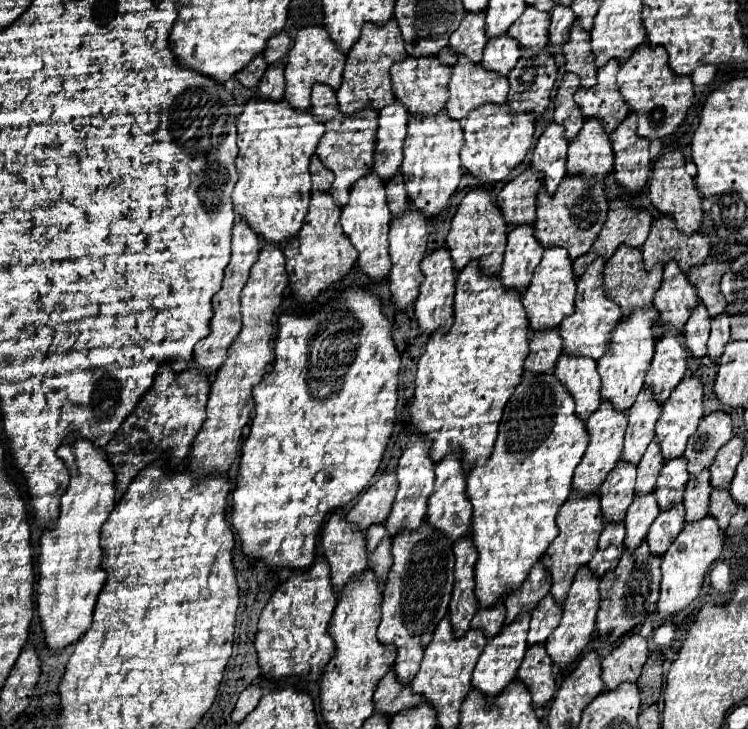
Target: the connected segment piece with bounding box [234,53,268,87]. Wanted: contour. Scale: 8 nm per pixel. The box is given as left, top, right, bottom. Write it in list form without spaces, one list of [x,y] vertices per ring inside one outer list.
[[[260,53],[260,55],[256,55],[242,71],[238,71],[238,73],[234,75],[234,79],[238,79],[244,87],[256,87],[258,81],[262,79],[262,73],[266,71],[266,67],[268,67],[268,63],[266,63],[264,55]]]

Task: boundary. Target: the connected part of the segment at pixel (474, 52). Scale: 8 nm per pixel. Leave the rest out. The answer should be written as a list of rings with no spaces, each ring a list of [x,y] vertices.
[[[466,11],[460,27],[450,35],[450,47],[456,53],[464,53],[470,59],[474,59],[476,63],[482,61],[482,49],[488,41],[486,37],[486,13],[478,11]]]

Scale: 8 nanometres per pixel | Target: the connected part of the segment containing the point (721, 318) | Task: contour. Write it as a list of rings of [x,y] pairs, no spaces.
[[[724,311],[718,317],[714,317],[708,339],[708,357],[712,357],[712,361],[720,359],[726,341],[730,341],[730,315]]]

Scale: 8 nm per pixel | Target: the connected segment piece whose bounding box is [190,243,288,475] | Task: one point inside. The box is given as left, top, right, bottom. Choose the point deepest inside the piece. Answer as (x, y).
(230, 405)

